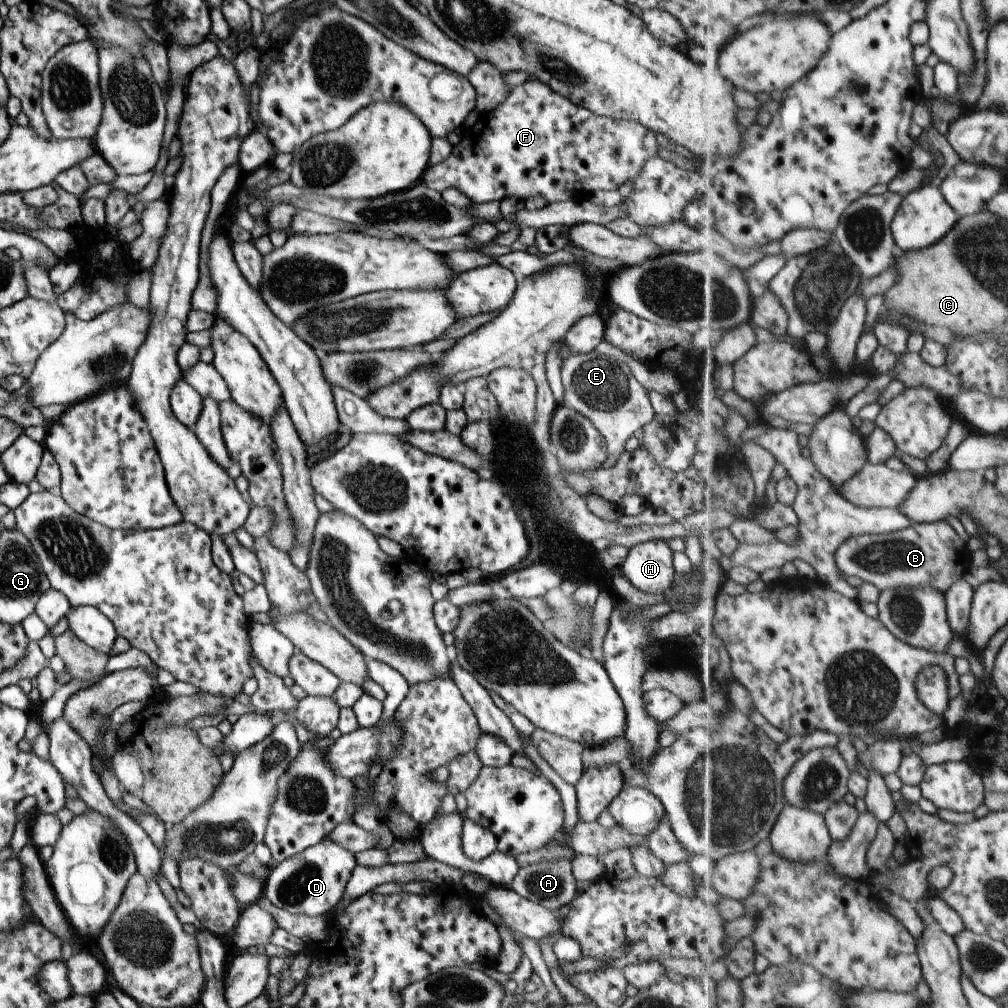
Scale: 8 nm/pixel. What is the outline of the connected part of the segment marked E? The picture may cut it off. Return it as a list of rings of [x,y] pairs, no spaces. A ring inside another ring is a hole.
[[[594,351],[572,356],[562,363],[560,376],[565,390],[565,405],[588,418],[596,426],[596,430],[602,433],[607,458],[621,455],[625,451],[626,440],[636,430],[654,420],[653,396],[632,374],[630,367],[619,358]]]

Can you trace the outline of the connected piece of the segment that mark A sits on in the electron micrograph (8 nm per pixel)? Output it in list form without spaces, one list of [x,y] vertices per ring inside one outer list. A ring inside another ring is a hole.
[[[556,860],[556,862],[539,862],[528,864],[519,868],[518,874],[512,879],[510,888],[514,889],[520,896],[544,906],[546,910],[558,911],[561,906],[571,903],[578,890],[576,879],[572,874],[571,862],[568,860]]]

